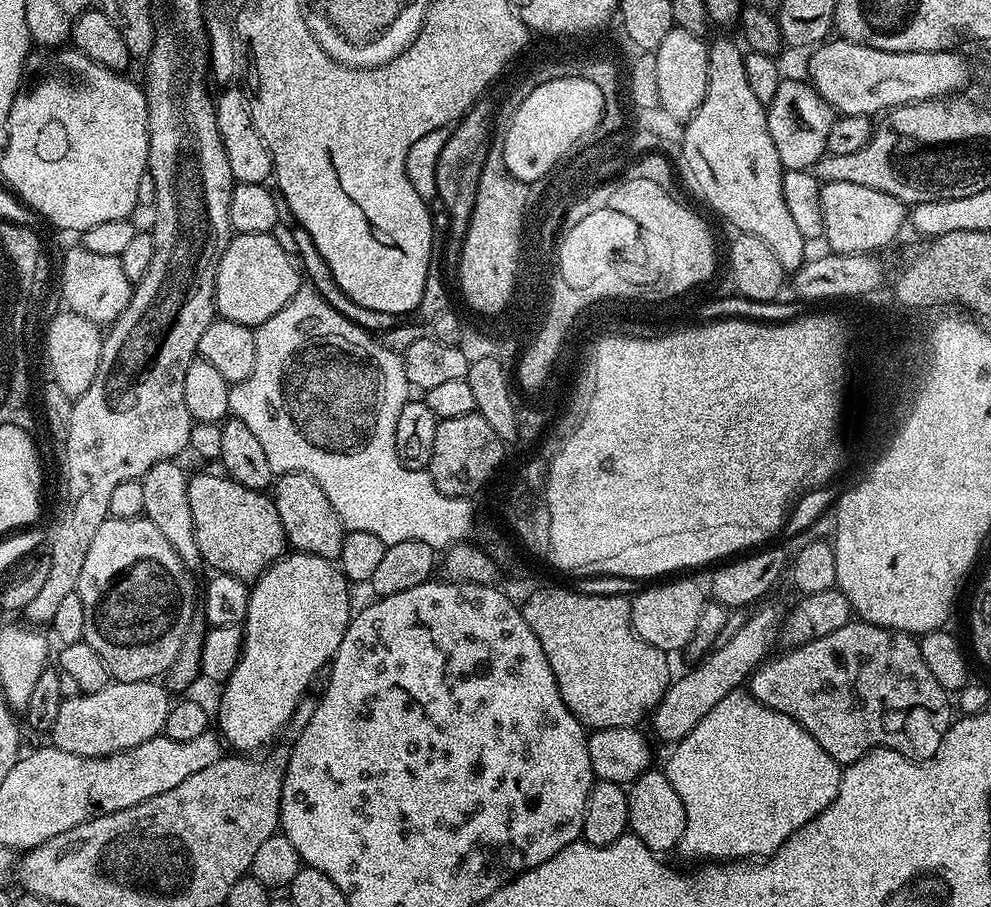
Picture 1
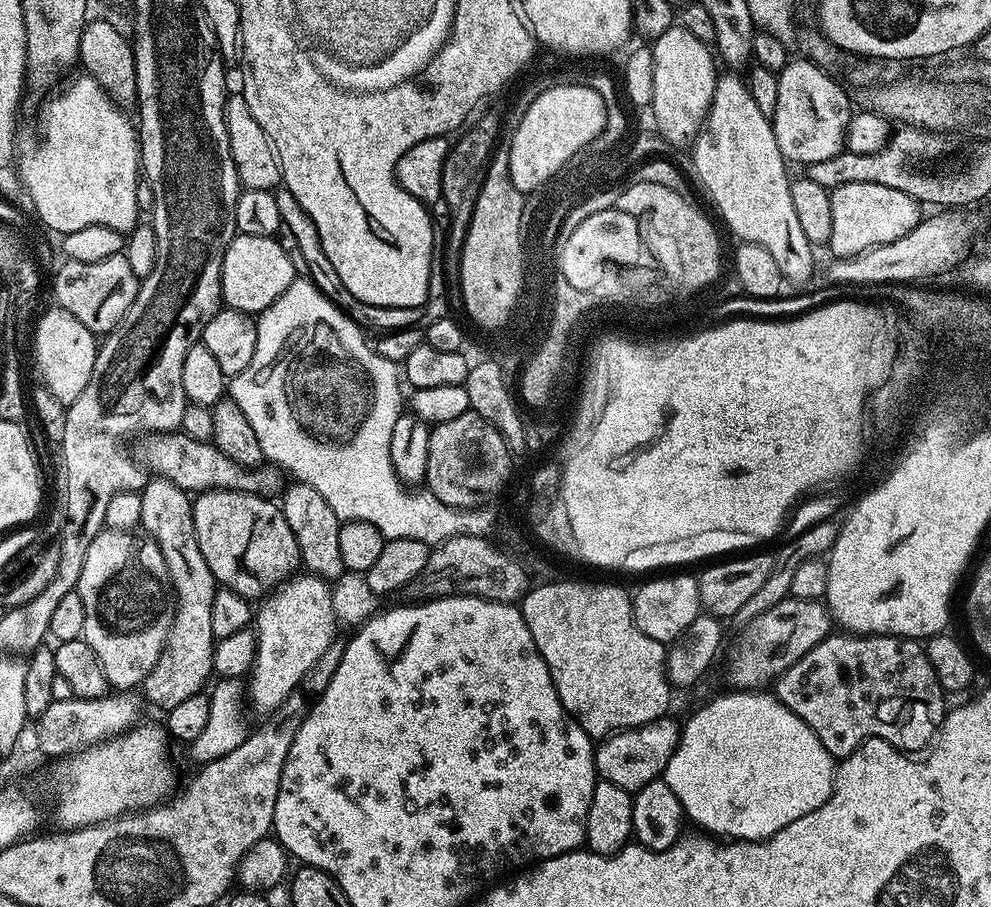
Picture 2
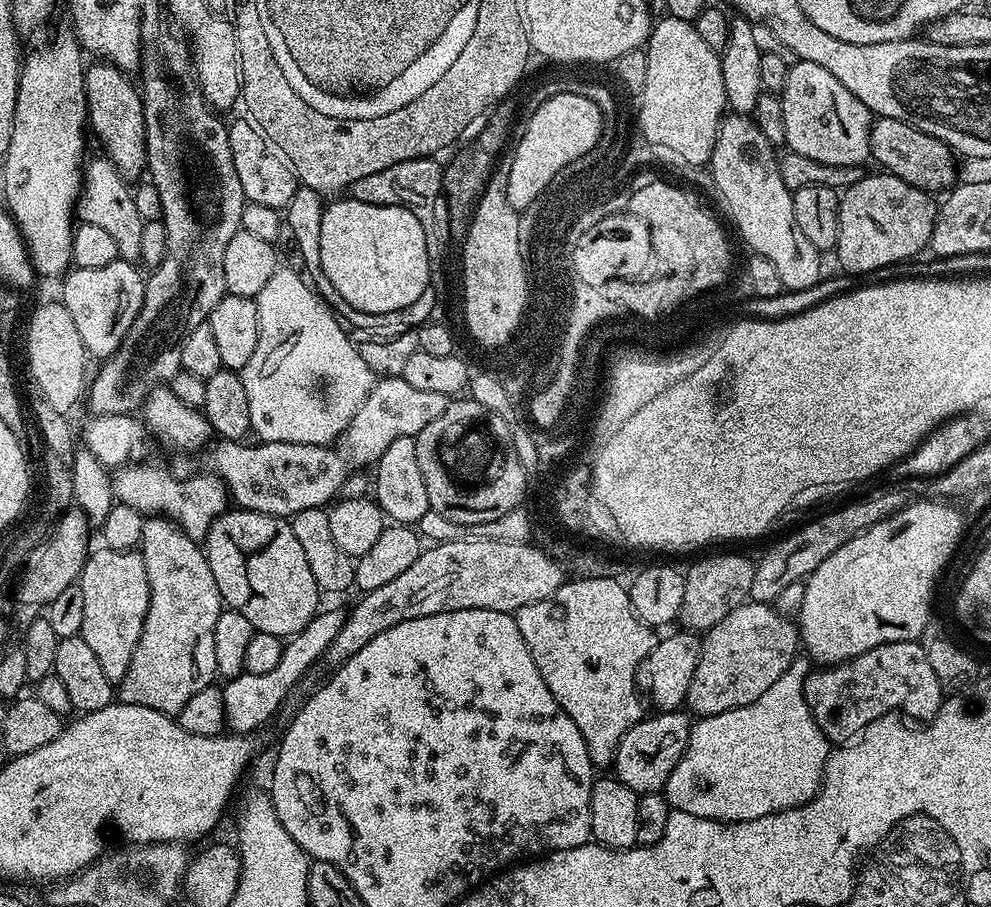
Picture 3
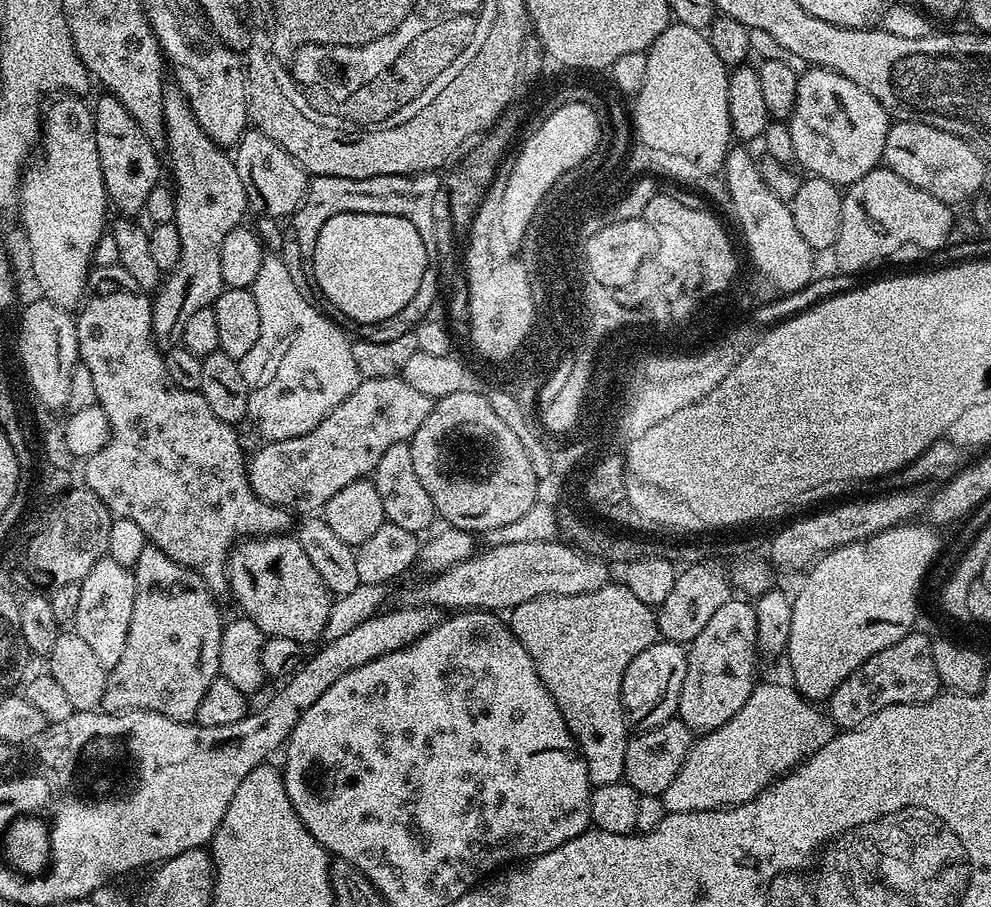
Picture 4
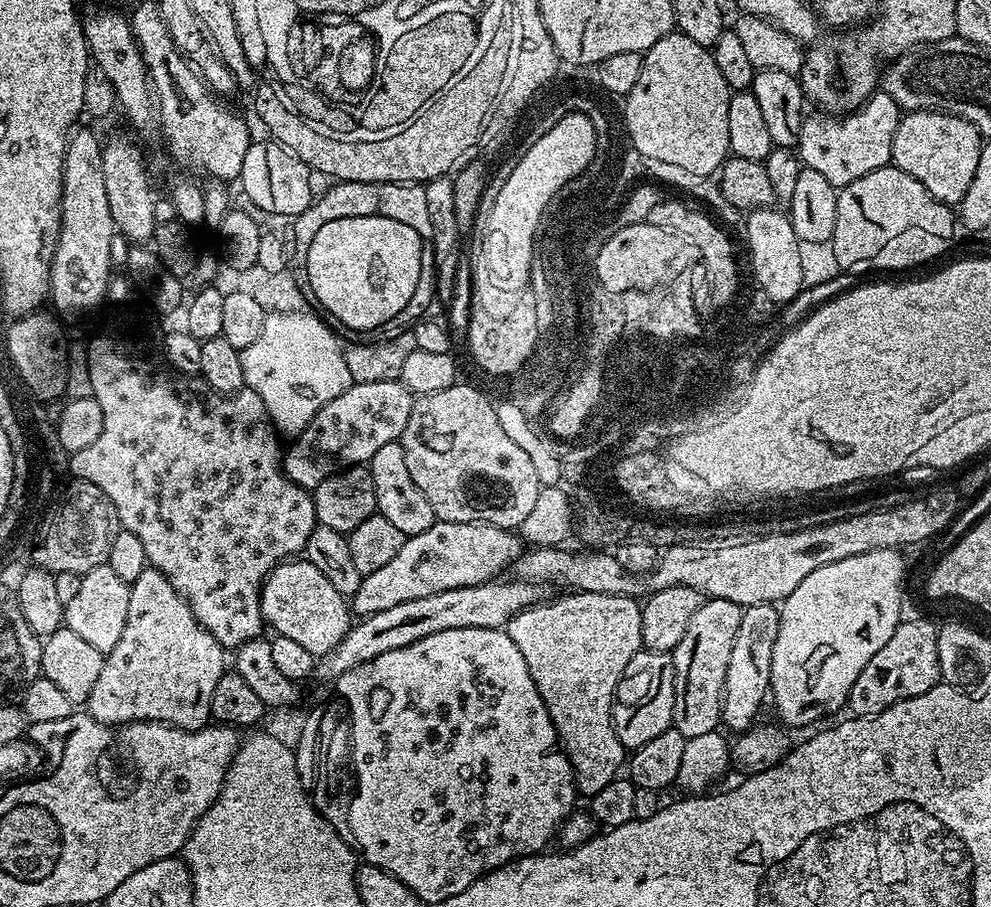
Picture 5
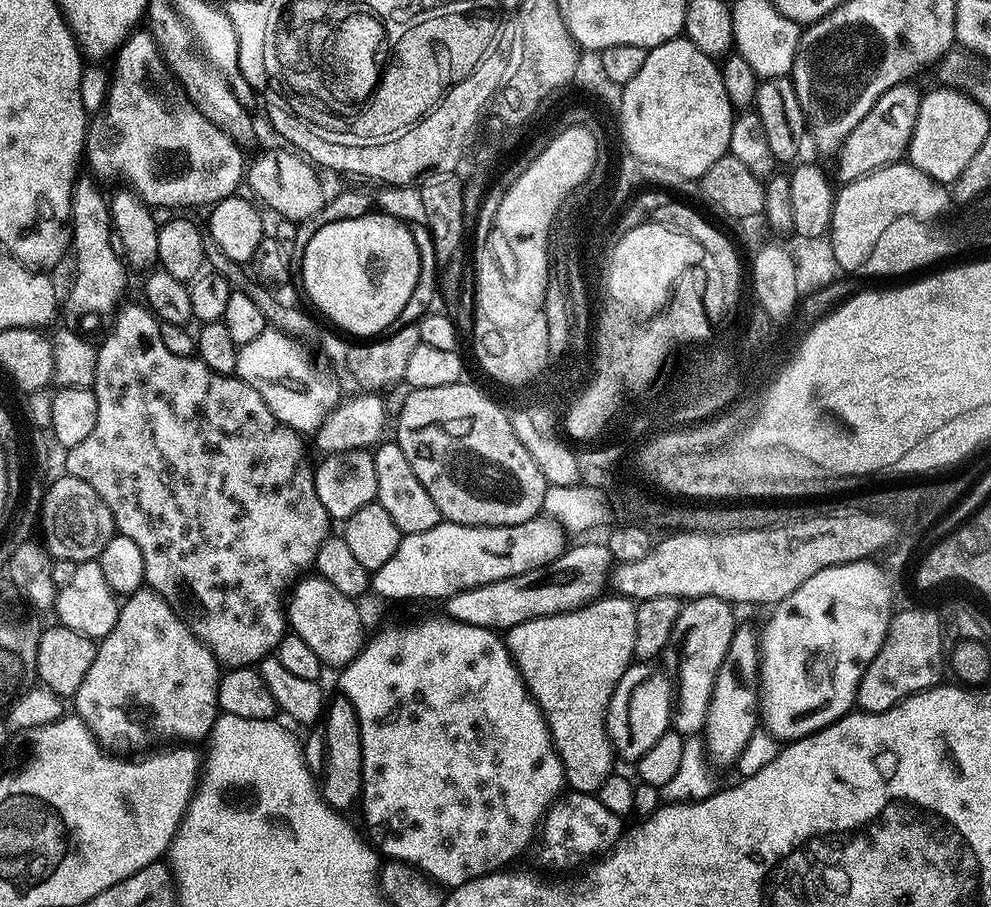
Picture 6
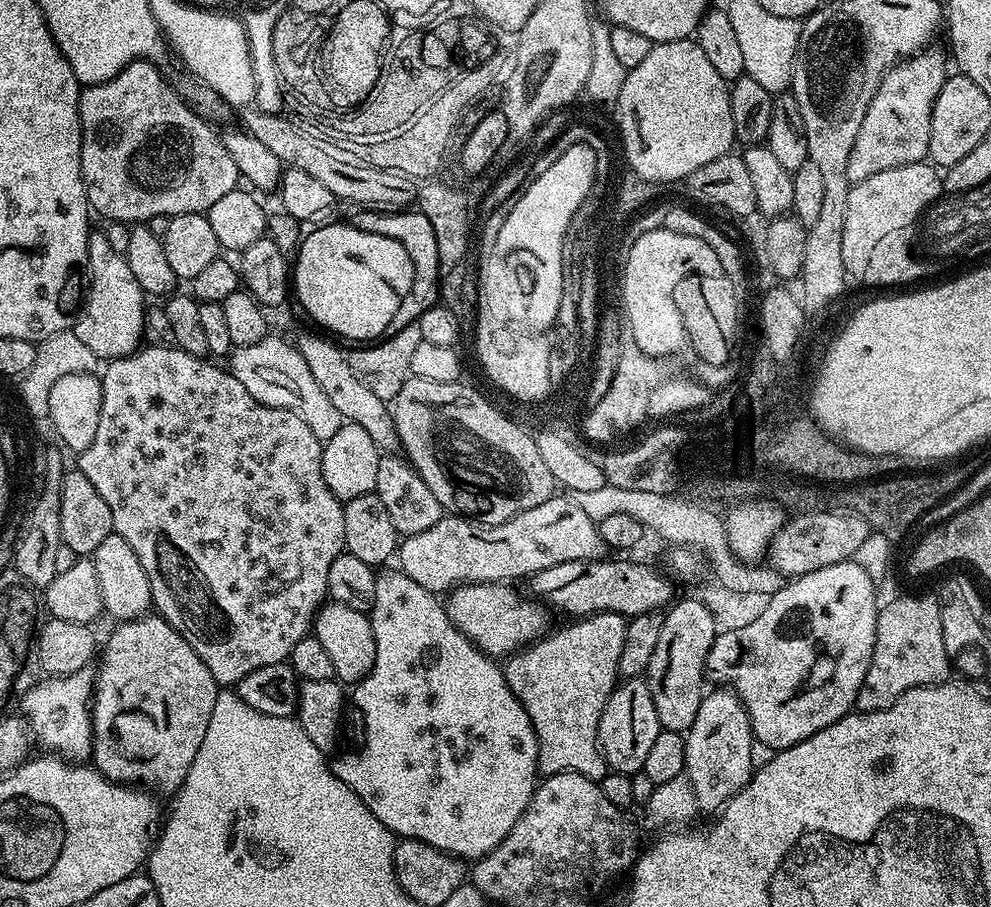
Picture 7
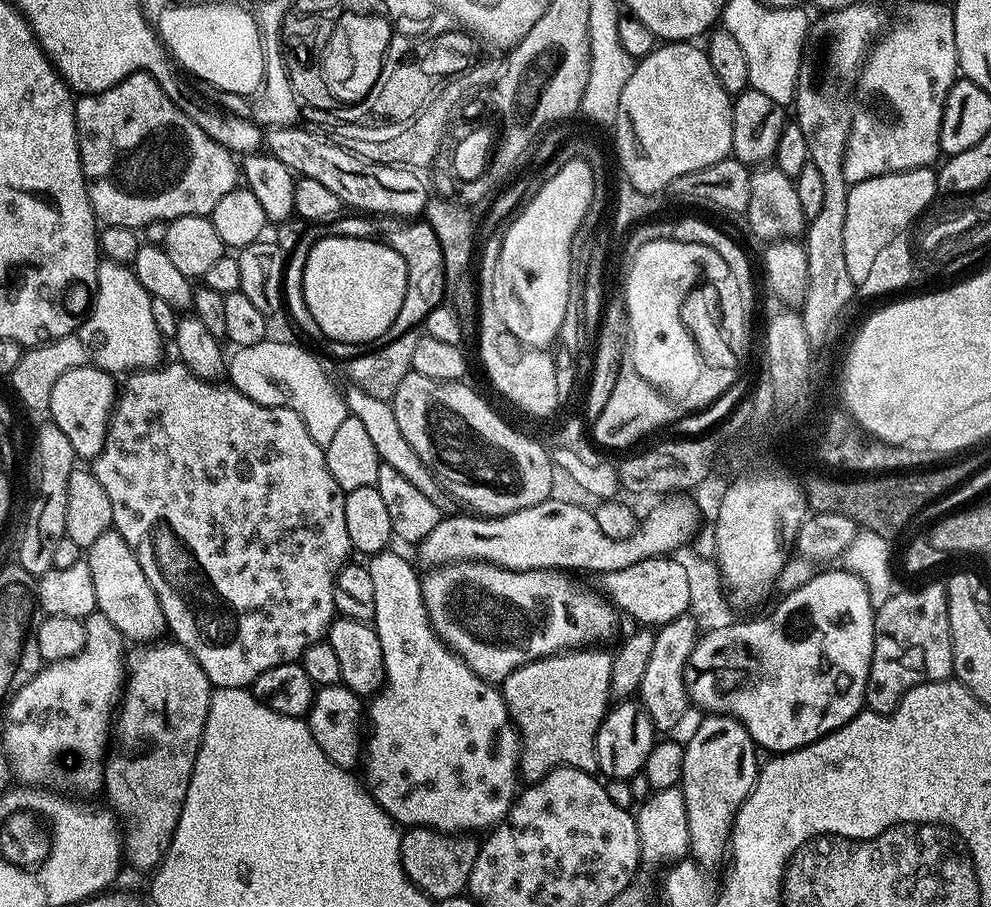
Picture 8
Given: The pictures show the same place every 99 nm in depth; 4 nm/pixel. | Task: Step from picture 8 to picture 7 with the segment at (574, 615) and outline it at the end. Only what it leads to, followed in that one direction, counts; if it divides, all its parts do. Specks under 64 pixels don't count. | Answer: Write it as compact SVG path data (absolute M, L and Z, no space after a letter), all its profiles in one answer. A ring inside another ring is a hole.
M504 582L462 584L451 589L446 596L448 601L446 599L443 601L444 615L466 639L475 641L476 632L472 628L484 628L484 641L479 641L478 647L485 656L507 657L521 646L527 645L549 631L547 616L549 613L531 599L525 598L524 601L520 601L508 588L511 587Z

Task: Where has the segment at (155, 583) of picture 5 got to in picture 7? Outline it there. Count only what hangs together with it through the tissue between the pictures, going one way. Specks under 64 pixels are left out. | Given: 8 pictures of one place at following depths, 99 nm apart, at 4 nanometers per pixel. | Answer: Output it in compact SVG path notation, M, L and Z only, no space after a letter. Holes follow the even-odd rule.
M145 614L136 617L135 620L126 620L115 625L117 628L108 636L108 641L103 641L102 651L98 656L98 664L100 660L100 669L97 667L94 672L94 687L92 690L92 699L90 707L92 709L92 755L94 766L108 780L112 780L115 784L126 784L129 786L147 786L149 789L165 788L169 794L175 793L184 787L184 779L190 770L190 766L194 762L194 754L198 754L198 750L202 746L202 738L206 738L206 726L210 726L210 714L214 714L214 702L218 685L214 677L210 674L210 670L206 670L206 666L202 662L200 655L195 652L186 642L186 638L182 638L182 634L178 634L174 630L174 626L170 626L164 617L159 614Z

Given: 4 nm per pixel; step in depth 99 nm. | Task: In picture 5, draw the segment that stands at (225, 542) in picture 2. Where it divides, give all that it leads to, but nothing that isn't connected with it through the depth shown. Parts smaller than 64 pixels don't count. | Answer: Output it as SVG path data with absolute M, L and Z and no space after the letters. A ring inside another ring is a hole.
M289 558L265 578L260 588L260 609L265 625L277 636L299 642L317 658L324 656L352 629L354 613L349 601L307 558Z

